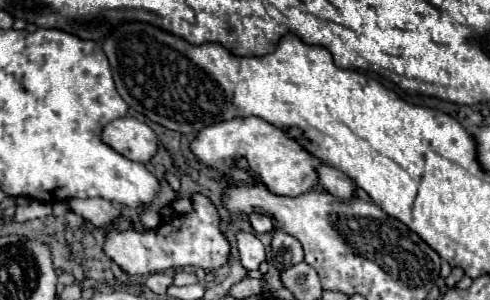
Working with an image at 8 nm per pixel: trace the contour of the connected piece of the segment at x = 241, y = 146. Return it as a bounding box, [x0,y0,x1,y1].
[191,117,319,197]

